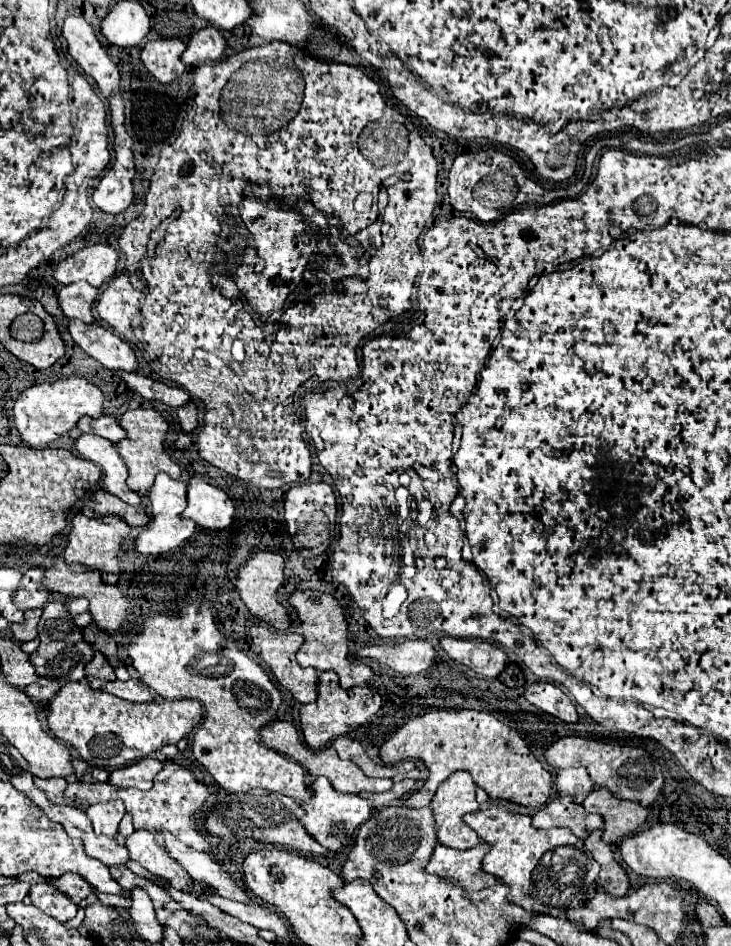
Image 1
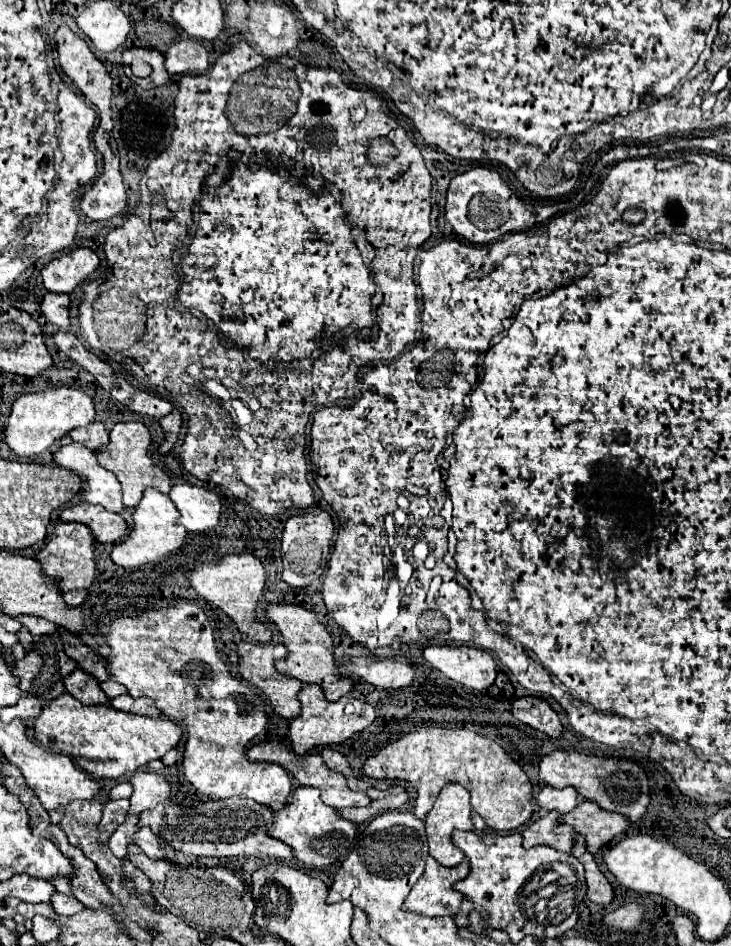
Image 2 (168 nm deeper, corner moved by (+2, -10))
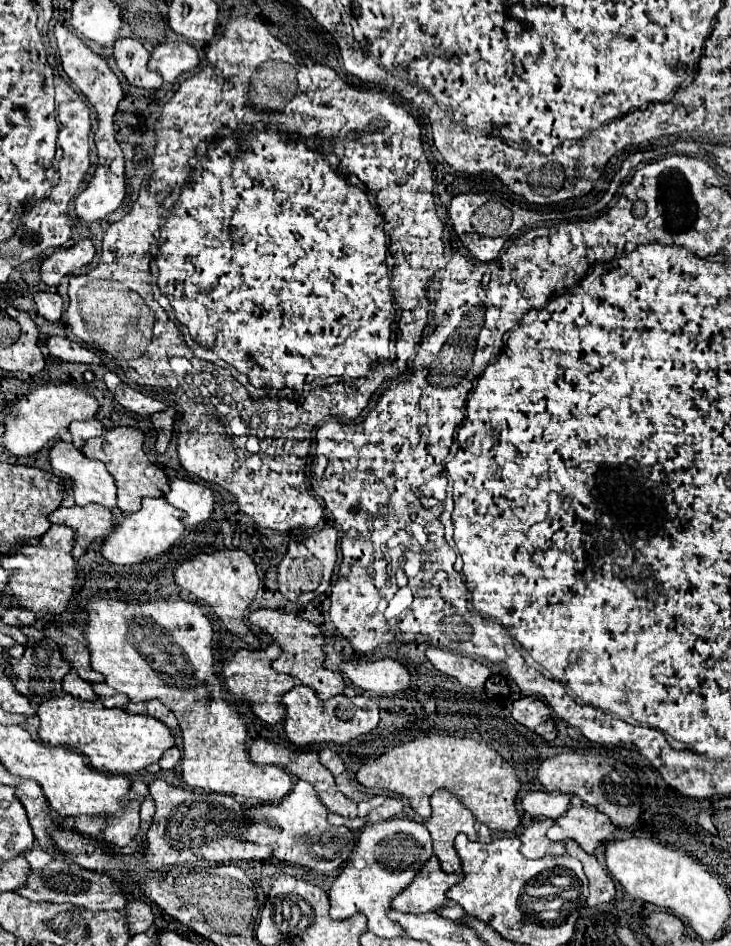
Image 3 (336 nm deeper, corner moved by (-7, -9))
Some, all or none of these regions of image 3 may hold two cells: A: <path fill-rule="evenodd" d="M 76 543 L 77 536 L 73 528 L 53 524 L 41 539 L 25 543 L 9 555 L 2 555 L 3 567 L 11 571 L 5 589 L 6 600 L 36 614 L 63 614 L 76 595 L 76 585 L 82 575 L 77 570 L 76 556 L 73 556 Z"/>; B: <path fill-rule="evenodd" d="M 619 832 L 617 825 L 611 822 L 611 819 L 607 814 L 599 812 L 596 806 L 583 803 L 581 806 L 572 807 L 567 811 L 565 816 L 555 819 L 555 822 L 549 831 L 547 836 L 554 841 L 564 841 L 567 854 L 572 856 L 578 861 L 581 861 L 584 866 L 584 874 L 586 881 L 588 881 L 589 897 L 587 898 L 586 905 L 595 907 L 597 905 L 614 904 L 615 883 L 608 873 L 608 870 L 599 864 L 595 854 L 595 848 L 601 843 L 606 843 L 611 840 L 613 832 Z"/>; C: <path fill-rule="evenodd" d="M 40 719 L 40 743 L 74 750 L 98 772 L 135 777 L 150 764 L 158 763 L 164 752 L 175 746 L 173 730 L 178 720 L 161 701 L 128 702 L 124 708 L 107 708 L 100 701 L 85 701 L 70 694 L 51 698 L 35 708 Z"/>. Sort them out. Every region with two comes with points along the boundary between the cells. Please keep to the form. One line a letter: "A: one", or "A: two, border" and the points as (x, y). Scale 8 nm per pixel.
A: one
B: two, border (563, 840), (571, 838), (586, 853), (592, 855)
C: two, border (123, 709), (131, 713), (146, 714), (160, 719), (172, 730)

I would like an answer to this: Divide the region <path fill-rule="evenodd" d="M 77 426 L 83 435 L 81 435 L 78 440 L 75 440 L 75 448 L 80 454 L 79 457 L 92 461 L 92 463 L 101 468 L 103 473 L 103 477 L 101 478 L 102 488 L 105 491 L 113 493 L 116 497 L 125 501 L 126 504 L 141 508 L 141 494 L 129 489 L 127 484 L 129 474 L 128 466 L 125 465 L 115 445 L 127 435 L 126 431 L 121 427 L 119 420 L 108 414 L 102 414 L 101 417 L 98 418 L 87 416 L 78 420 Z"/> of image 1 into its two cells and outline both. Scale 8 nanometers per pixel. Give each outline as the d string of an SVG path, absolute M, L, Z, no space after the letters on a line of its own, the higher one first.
M102 414L98 418L89 416L81 418L81 420L78 420L77 426L82 434L93 433L93 435L99 435L115 444L127 435L119 420L108 414Z
M86 433L75 440L75 448L80 454L79 457L92 461L101 468L102 488L109 491L133 507L142 507L142 497L137 491L129 489L128 466L118 453L115 443L111 443L99 435Z

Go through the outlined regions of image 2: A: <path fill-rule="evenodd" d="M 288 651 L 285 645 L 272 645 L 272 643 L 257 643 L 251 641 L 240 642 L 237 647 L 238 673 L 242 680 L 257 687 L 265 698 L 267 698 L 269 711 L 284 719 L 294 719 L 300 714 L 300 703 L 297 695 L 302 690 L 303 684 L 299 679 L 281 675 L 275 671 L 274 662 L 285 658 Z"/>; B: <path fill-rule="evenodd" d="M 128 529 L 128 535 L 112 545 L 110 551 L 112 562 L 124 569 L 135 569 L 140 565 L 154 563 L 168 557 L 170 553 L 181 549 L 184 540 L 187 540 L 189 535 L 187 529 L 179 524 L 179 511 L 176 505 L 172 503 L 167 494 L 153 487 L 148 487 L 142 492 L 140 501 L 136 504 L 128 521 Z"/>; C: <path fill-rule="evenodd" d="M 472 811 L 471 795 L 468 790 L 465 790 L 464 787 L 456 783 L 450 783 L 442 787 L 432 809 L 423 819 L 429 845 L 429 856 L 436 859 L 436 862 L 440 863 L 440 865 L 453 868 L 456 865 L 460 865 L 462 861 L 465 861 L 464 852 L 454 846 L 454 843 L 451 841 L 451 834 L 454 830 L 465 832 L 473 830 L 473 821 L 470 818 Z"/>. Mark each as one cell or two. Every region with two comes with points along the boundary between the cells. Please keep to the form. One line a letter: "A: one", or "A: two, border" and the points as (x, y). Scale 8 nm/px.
A: one
B: one
C: one

